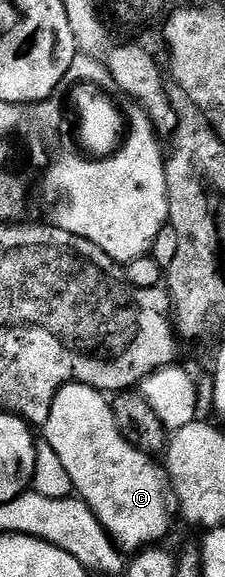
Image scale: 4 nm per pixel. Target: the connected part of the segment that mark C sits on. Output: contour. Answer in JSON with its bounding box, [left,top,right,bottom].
[45,383,173,553]

